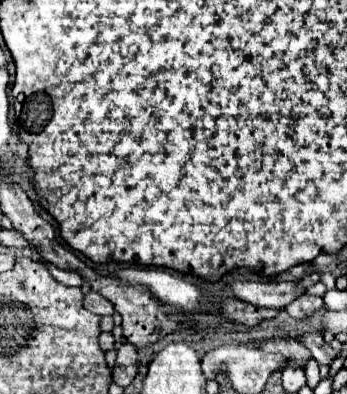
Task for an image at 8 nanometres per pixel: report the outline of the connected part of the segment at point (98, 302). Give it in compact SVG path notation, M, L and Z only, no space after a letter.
M89 292L87 296L85 296L85 300L83 300L83 304L85 304L85 308L89 310L89 312L93 312L93 314L97 314L97 316L111 316L115 310L113 310L113 306L111 306L111 302L109 300L105 300L103 296L97 296L95 292Z

